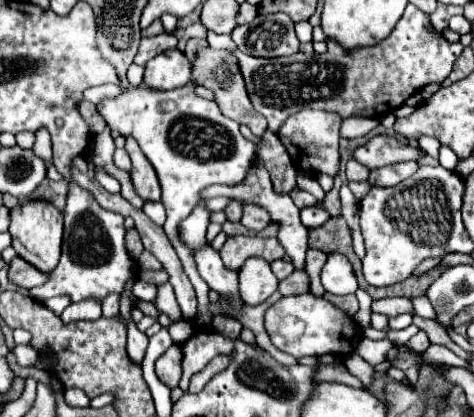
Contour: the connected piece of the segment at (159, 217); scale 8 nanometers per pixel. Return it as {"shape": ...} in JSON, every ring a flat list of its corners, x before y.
{"shape":[[147,201,145,203,145,207,143,207,143,211,157,223,157,225,163,225,165,223,165,207,157,201]]}

